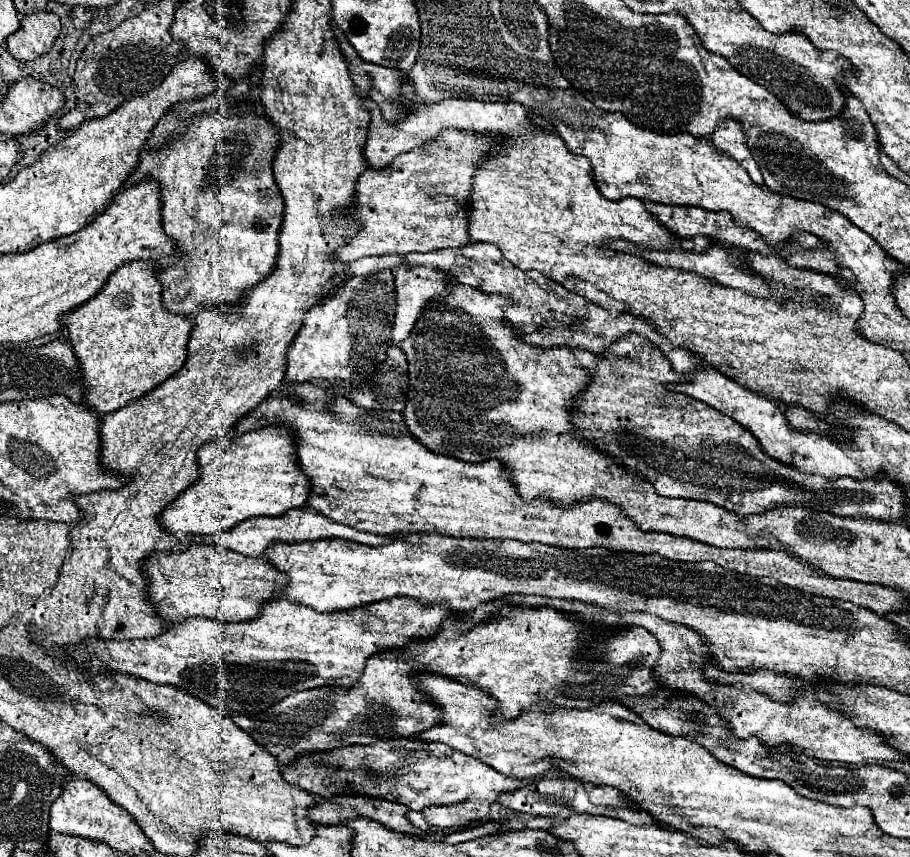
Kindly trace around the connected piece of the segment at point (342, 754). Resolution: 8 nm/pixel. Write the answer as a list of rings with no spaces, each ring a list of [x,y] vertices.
[[[384,740],[384,744],[374,746],[346,746],[340,750],[330,752],[316,752],[316,754],[304,754],[296,764],[282,768],[284,780],[290,784],[296,784],[308,792],[314,792],[322,798],[332,798],[336,794],[344,796],[366,796],[366,798],[380,798],[390,800],[408,806],[410,810],[424,810],[432,804],[456,804],[464,800],[490,800],[496,802],[500,794],[512,792],[514,788],[522,788],[522,784],[528,784],[530,780],[516,780],[508,778],[492,768],[488,768],[484,762],[464,754],[456,752],[454,748],[448,748],[440,742],[422,742],[422,740]]]

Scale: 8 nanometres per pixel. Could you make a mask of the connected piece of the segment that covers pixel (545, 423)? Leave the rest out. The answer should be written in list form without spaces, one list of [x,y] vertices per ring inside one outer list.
[[[456,282],[452,284],[448,296],[438,296],[424,306],[412,334],[396,344],[406,354],[410,376],[402,416],[412,436],[416,436],[424,448],[442,456],[456,456],[464,462],[500,460],[500,464],[504,464],[504,468],[510,472],[510,480],[524,502],[546,496],[550,504],[568,508],[572,504],[600,498],[616,504],[624,516],[628,516],[644,532],[666,532],[716,548],[766,548],[776,542],[772,536],[754,540],[740,530],[726,530],[720,524],[726,510],[718,508],[716,504],[658,496],[652,484],[634,476],[612,458],[592,448],[588,458],[578,456],[576,452],[584,442],[570,422],[572,416],[568,414],[566,404],[586,388],[588,374],[574,368],[574,362],[566,356],[566,348],[528,346],[504,318],[504,306],[516,306],[516,300],[510,296],[482,294],[480,290]]]

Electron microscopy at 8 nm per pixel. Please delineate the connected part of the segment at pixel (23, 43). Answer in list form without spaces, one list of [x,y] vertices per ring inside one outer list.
[[[36,12],[22,16],[22,28],[6,40],[6,46],[16,60],[30,62],[50,52],[58,34],[60,34],[58,16],[50,12]]]

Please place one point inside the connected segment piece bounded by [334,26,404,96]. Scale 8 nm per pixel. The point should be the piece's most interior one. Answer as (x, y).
(388, 81)

